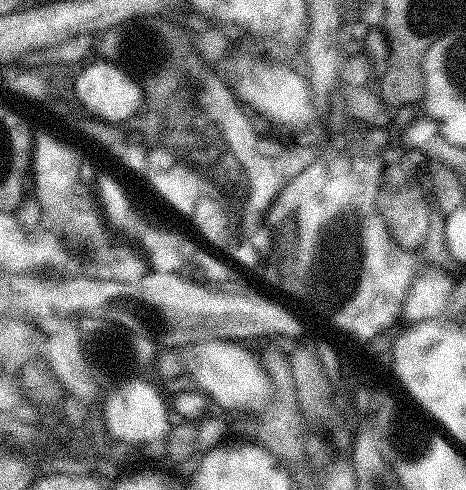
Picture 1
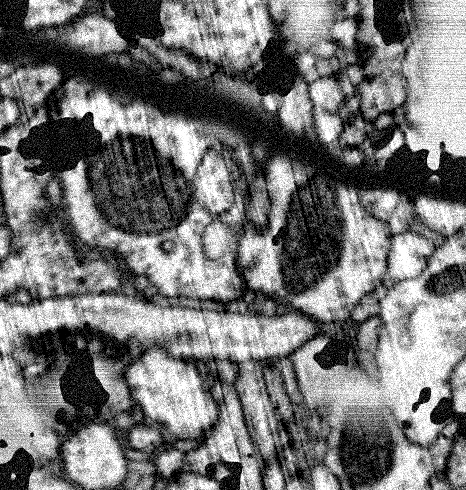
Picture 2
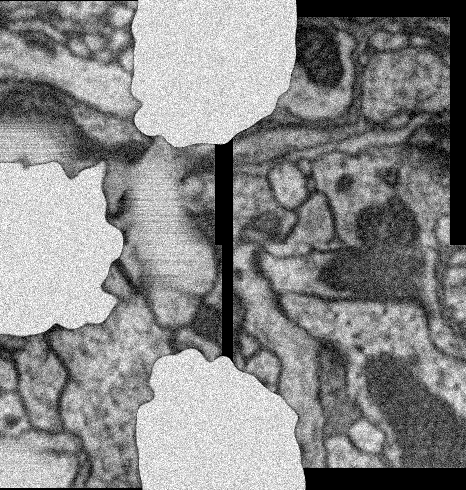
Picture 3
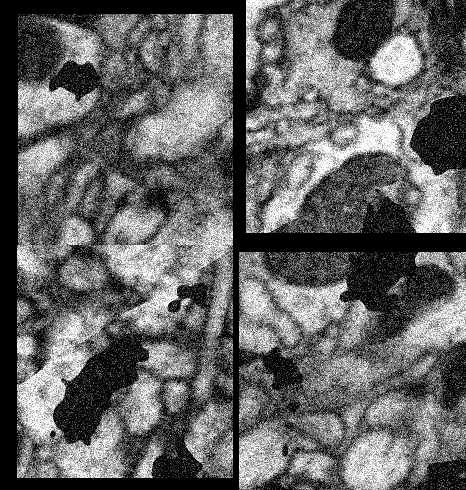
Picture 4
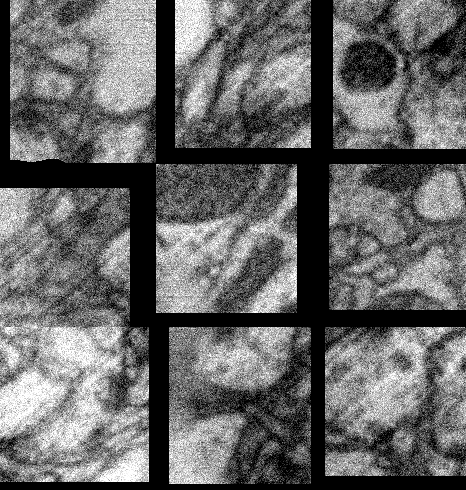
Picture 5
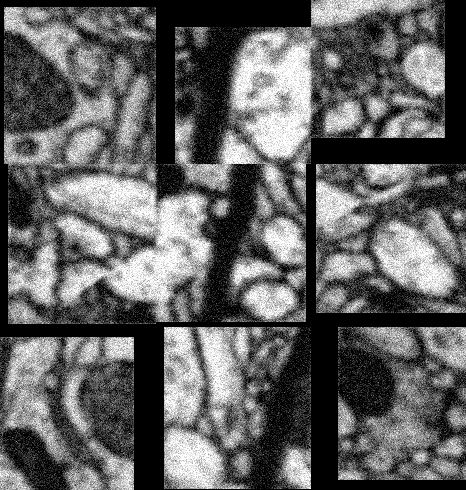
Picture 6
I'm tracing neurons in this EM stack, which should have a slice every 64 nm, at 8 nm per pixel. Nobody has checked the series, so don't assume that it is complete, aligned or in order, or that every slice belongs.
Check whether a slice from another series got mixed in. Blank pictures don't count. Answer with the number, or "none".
3

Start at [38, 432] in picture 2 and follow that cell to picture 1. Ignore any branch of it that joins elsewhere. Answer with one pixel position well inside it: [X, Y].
[23, 351]

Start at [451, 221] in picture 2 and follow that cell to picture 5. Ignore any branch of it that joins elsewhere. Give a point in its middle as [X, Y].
[63, 210]

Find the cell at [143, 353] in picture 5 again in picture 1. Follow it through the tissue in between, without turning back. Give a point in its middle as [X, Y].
[247, 47]

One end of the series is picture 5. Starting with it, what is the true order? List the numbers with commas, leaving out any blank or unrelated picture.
5, 4, 6, 1, 2

